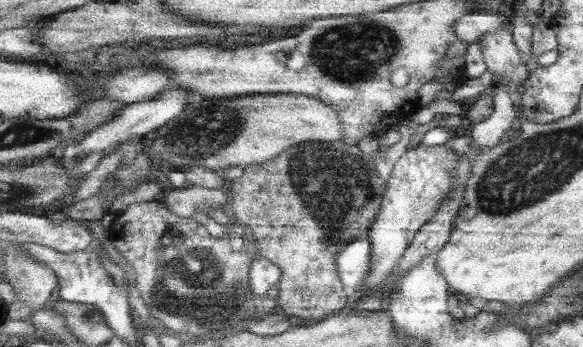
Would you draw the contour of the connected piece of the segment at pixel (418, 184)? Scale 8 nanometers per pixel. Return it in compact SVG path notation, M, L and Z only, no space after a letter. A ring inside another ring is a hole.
M417 145L408 150L398 160L391 176L387 179L386 194L382 200L382 208L375 225L367 235L372 244L371 272L367 277L367 294L374 285L383 285L395 265L403 257L411 245L417 231L423 228L452 197L455 181L451 173L459 164L462 156L445 145L434 147Z

